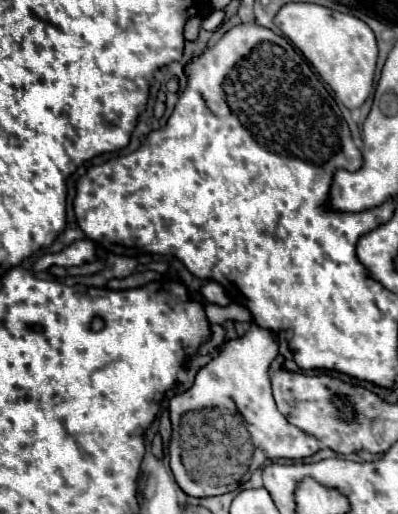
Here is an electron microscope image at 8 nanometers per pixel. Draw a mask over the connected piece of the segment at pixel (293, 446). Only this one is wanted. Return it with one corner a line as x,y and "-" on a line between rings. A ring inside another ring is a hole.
250,323
250,327
246,329
246,333
240,339
226,341
222,349
213,354
212,361
196,373
190,389
186,389
170,399
170,403
168,403
172,424
172,438
168,445
170,468
177,484
186,495
212,497
212,495
222,495
224,491
232,491
232,487
230,485
228,487
210,487
210,485
204,487
204,483
194,483
188,477
188,473
180,461
180,447
178,447
178,423
180,423
182,411
194,411
194,409
202,409
202,407
226,407
233,413
239,412
240,415
246,415
247,430
251,440
254,440
255,447
252,457
253,469
246,477
246,481
250,479
255,470
269,461
279,458
304,459
304,457
314,455
320,449
320,441
316,437
312,437
310,433
288,423
286,417
274,407
268,367
276,359
276,355
278,355
278,335
274,331
266,331
266,329
258,327
256,323
-
225,385
230,387
229,397
225,396

